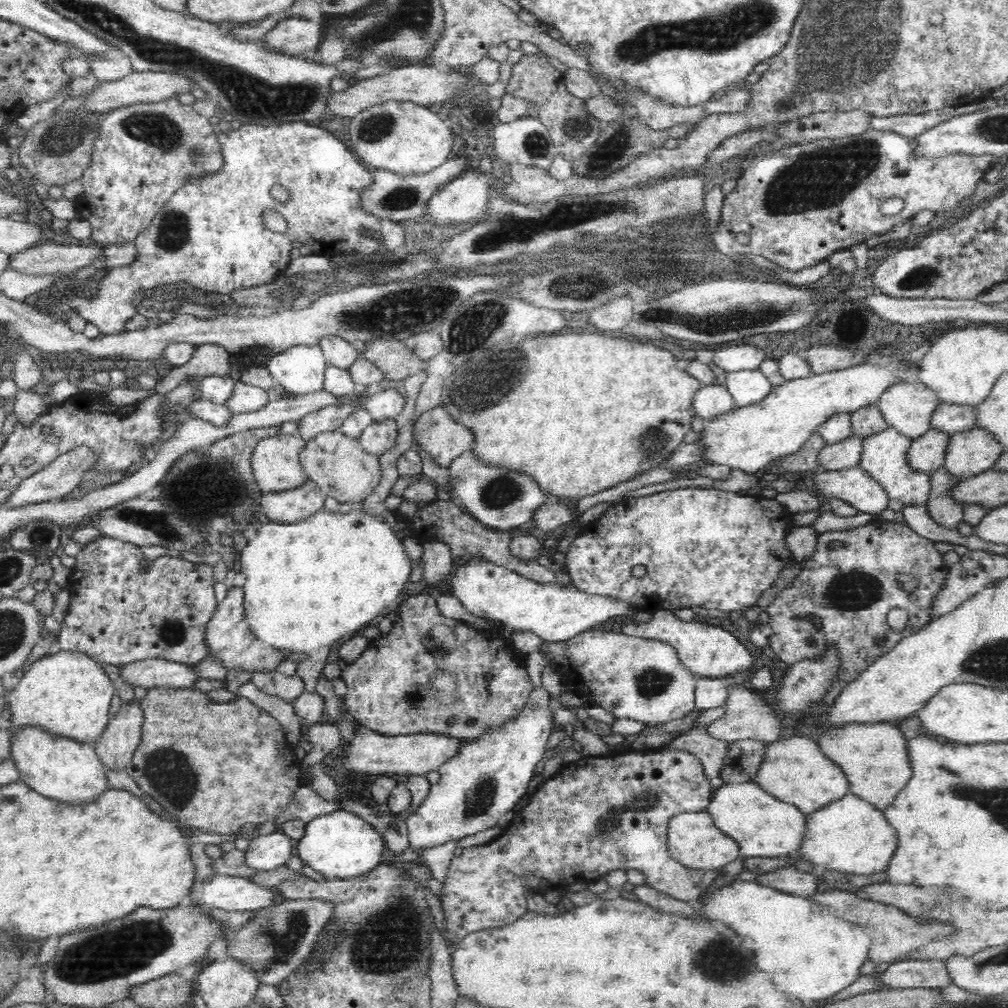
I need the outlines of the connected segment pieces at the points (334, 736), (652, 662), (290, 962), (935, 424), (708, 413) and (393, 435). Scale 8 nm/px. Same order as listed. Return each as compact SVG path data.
M320 722L302 726L300 740L312 744L311 751L301 762L303 766L321 763L327 756L330 756L330 752L334 748L343 742L340 731L335 724L321 724Z
M590 630L570 641L547 642L547 648L552 667L559 675L566 677L568 684L574 686L574 682L579 682L588 697L614 717L637 720L643 724L663 724L676 718L684 718L693 709L696 682L707 678L688 670L680 660L675 646L659 640L629 637L622 633Z
M324 899L285 900L280 906L270 910L260 910L240 932L229 940L228 955L252 963L260 971L263 984L278 985L284 978L301 966L309 956L312 940L316 940L319 931L332 920L338 903Z
M942 402L932 418L932 429L952 435L977 427L978 411L976 404L950 404Z
M717 382L702 385L702 388L694 395L693 407L696 415L703 420L712 419L718 414L723 414L736 408L737 404L734 397L729 393L726 385Z
M395 418L374 421L358 438L360 445L370 454L379 456L393 448L397 438L397 423Z

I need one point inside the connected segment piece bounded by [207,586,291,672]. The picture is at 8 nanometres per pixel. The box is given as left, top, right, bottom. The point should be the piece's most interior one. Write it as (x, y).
(227, 632)

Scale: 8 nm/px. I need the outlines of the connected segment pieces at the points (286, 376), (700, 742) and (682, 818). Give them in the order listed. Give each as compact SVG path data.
M294 344L267 363L272 378L293 395L322 389L327 362L316 345Z
M705 727L678 735L664 747L668 750L688 751L690 755L695 755L704 765L706 774L712 779L721 776L723 764L728 751L733 747L733 742L712 736Z
M705 810L683 812L673 816L667 821L666 834L666 846L670 858L691 869L720 868L740 856L736 842L712 825L712 819Z

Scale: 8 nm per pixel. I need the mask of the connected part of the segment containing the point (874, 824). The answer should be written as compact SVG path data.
M850 793L804 815L804 836L797 848L817 870L866 875L886 871L894 850L896 833L886 823L883 812Z

